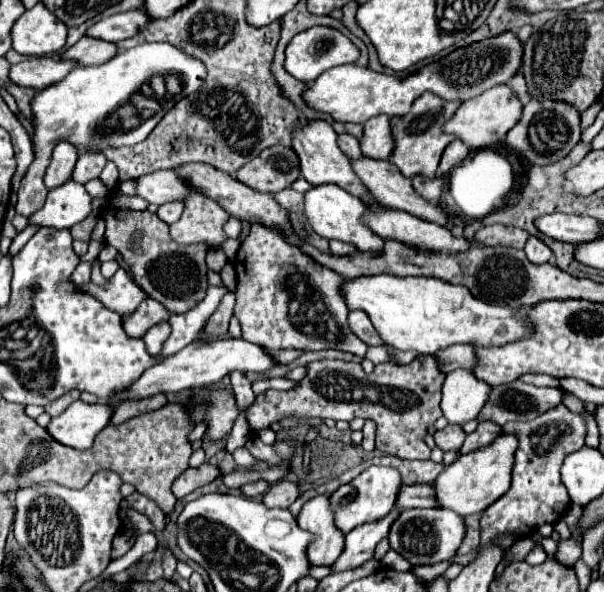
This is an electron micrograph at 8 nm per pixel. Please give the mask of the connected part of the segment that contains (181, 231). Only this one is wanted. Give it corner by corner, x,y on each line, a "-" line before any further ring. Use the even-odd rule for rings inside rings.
192,194
184,204
182,218
170,226
170,236
178,244
204,242
210,248
220,248
226,240
222,226
230,214
204,194

